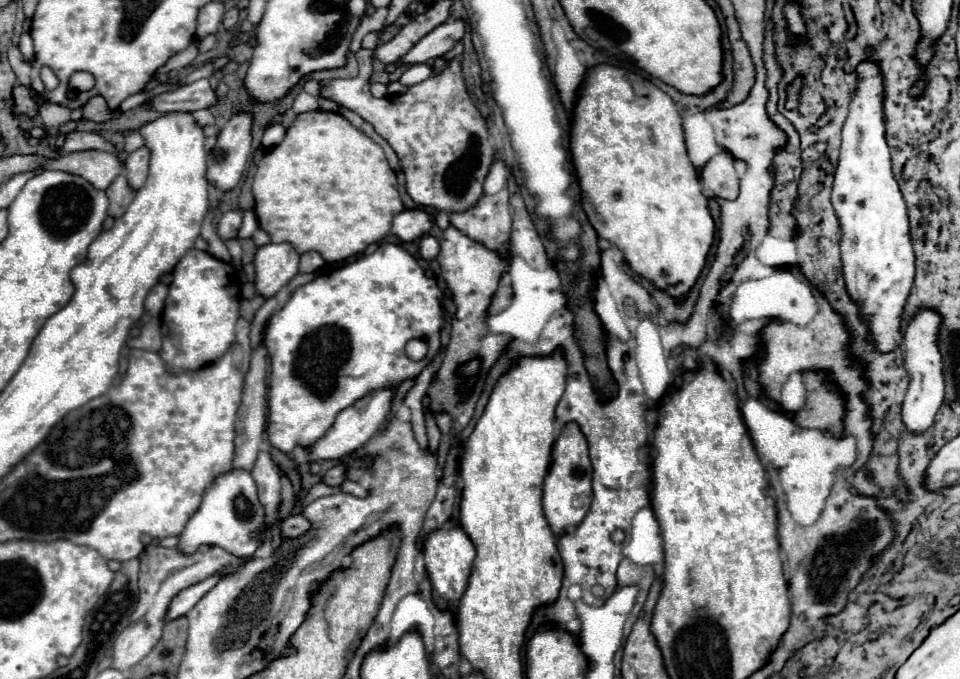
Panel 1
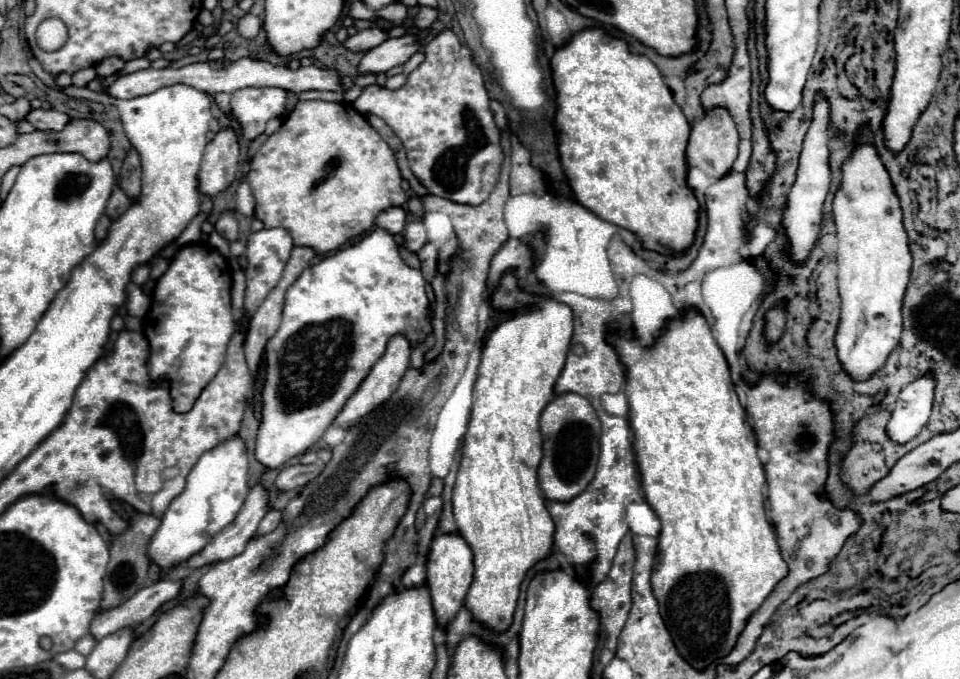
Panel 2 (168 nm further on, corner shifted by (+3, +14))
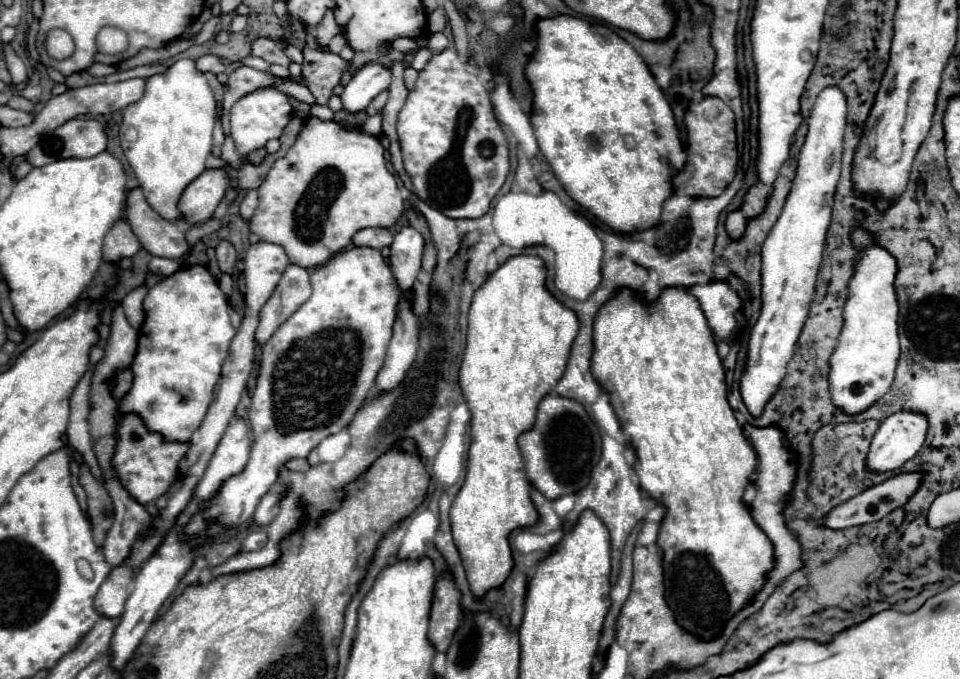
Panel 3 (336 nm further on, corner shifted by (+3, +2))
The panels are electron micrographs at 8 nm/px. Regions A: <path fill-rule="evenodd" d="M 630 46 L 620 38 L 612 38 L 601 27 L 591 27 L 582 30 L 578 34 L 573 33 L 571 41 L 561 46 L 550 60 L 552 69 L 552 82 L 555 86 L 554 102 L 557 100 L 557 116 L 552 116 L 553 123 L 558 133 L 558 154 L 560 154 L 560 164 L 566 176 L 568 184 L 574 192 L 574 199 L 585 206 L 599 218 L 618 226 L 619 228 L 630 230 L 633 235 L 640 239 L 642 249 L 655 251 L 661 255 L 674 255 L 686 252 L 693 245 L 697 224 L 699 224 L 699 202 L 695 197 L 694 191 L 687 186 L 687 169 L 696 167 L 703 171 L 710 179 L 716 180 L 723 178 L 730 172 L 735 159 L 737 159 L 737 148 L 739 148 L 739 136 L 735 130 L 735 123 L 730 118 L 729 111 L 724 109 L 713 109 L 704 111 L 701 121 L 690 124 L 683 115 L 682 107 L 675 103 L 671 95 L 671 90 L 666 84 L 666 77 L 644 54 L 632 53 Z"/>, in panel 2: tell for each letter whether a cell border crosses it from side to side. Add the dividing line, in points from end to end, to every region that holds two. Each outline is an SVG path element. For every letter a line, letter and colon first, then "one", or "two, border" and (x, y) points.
A: two, border (691, 124), (685, 149), (686, 164), (688, 166)

